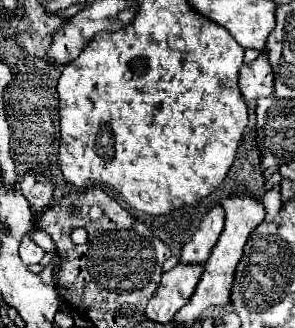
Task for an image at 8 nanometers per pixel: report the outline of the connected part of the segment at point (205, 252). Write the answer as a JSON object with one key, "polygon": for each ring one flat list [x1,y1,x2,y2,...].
{"polygon":[[216,206,204,216,198,232,184,244,180,262,182,264,204,264,214,244,218,242,222,228,224,228,224,210]]}

